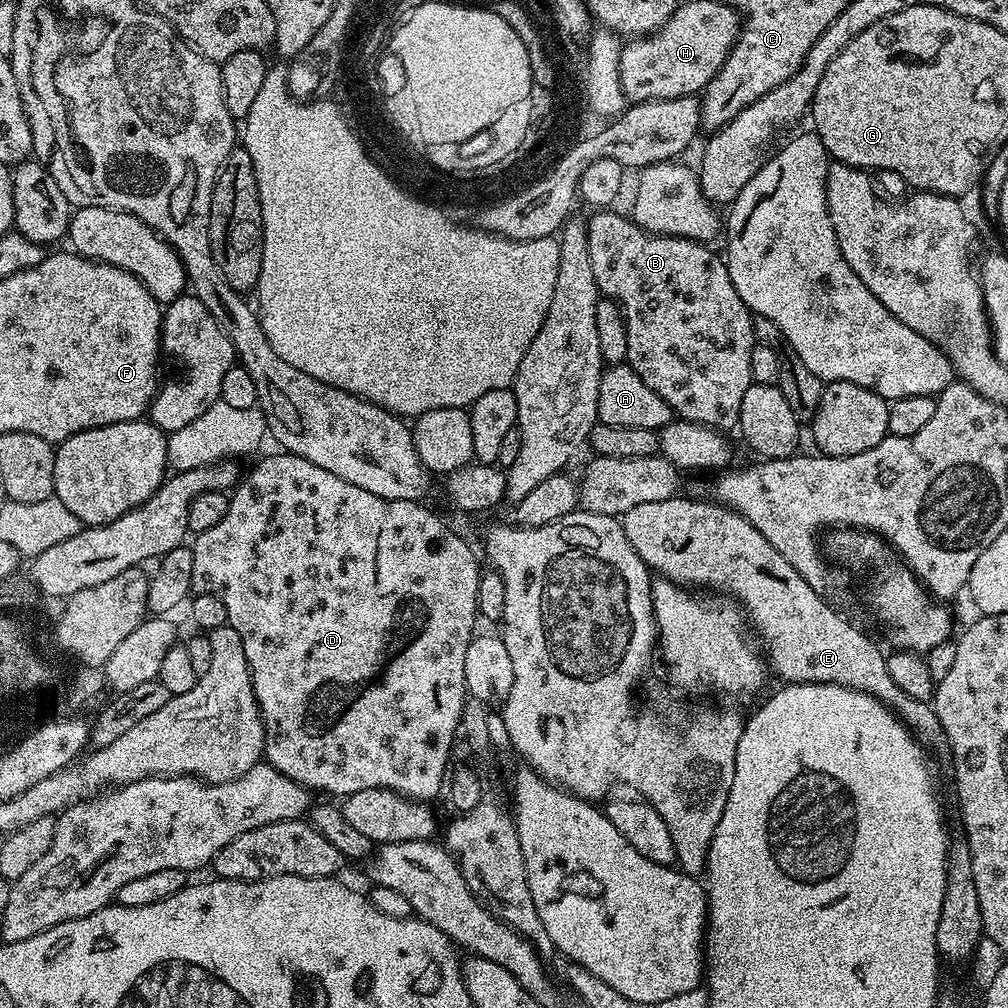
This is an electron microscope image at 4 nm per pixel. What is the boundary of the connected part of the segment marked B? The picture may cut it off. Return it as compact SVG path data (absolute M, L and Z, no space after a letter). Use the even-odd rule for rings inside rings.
M600 210L587 217L588 245L590 246L590 267L594 269L594 282L598 286L601 297L613 300L624 312L626 322L626 346L628 347L628 367L635 370L638 378L662 398L662 402L670 405L673 413L681 420L689 420L695 424L704 424L708 428L719 428L721 430L735 429L740 423L740 407L742 397L746 390L754 383L750 374L750 354L752 347L757 344L756 331L752 328L753 313L738 298L738 290L734 290L734 282L730 282L728 265L723 259L720 260L711 252L707 243L699 240L687 240L681 236L659 236L653 232L647 232L645 228L639 228L636 221L627 215L619 216L616 210Z

